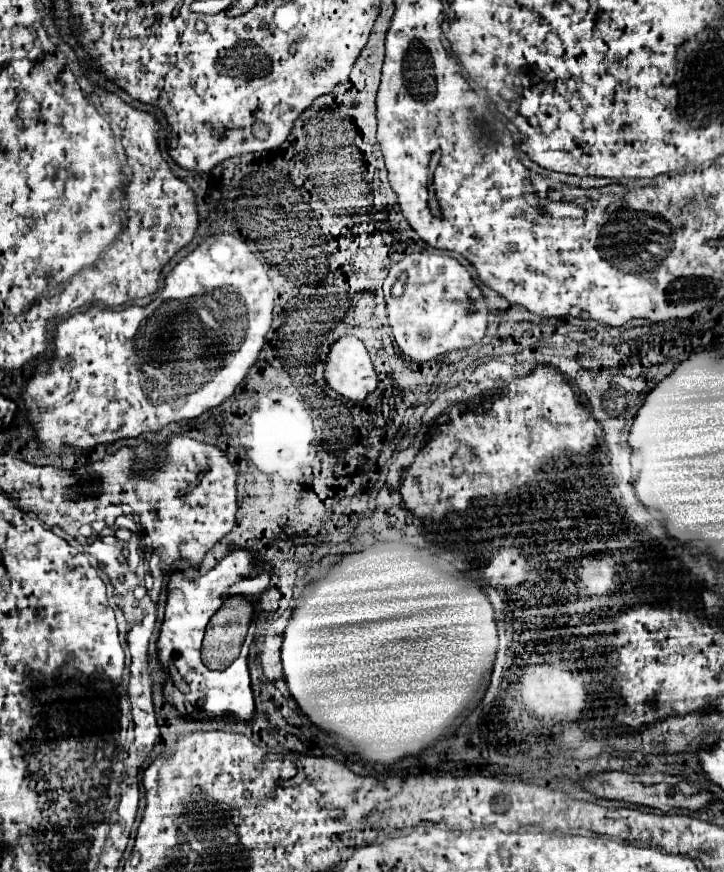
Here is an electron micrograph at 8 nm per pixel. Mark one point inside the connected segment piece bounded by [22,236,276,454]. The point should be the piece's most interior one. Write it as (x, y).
(115, 374)

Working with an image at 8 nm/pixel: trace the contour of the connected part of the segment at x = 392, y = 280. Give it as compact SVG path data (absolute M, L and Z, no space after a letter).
M410 254L394 264L384 280L388 324L394 340L412 360L432 360L440 354L470 348L486 334L488 308L470 272L446 254Z

